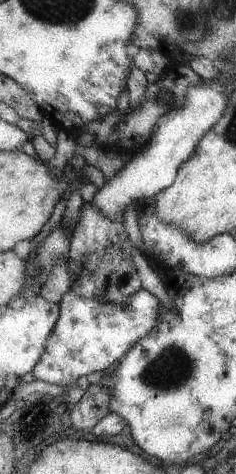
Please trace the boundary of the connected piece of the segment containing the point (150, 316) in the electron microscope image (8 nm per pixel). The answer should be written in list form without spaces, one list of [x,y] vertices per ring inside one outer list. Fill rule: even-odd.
[[[141,288],[133,294],[133,298],[127,305],[118,305],[103,301],[100,297],[88,299],[76,295],[73,291],[67,291],[60,302],[60,316],[56,325],[53,326],[51,334],[48,336],[41,360],[31,369],[35,379],[51,382],[65,386],[65,394],[73,398],[73,403],[78,403],[83,397],[85,391],[77,386],[76,381],[80,376],[105,371],[113,367],[113,362],[120,360],[137,341],[141,341],[151,333],[160,322],[160,302],[157,297]]]

